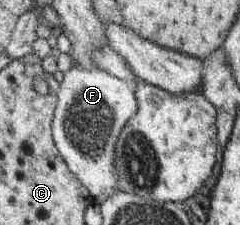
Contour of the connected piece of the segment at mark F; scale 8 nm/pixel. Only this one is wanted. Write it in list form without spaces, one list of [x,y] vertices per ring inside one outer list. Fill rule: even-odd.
[[[73,65],[64,78],[58,90],[52,137],[67,166],[81,181],[81,186],[89,191],[94,201],[102,201],[121,191],[118,190],[114,156],[121,129],[138,109],[134,86],[101,68],[85,70],[77,65]]]

